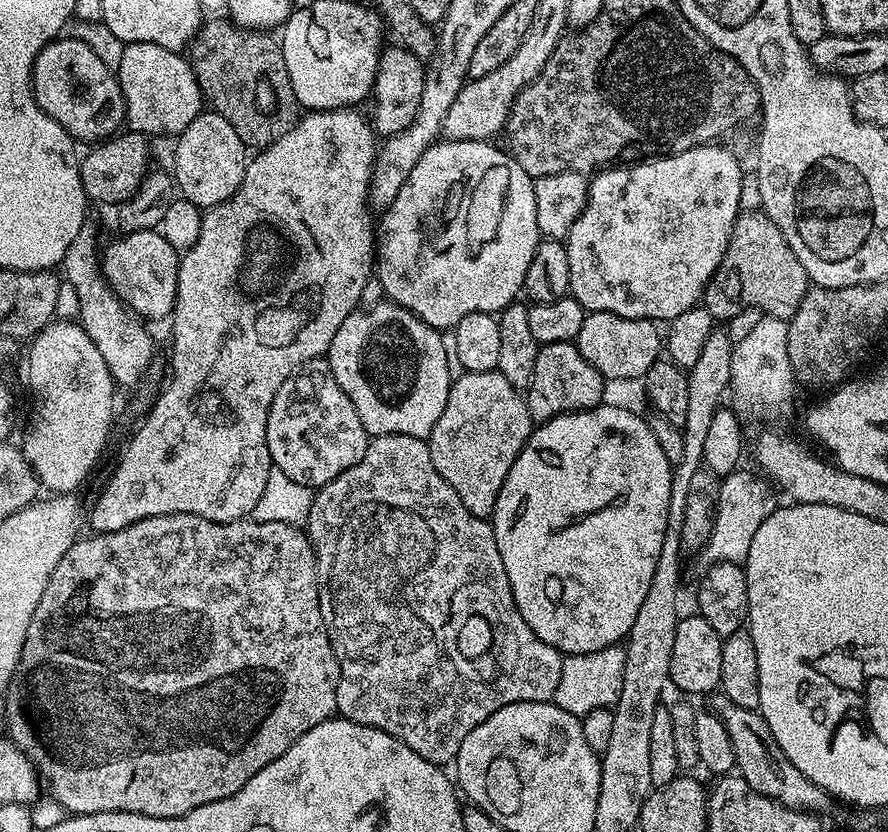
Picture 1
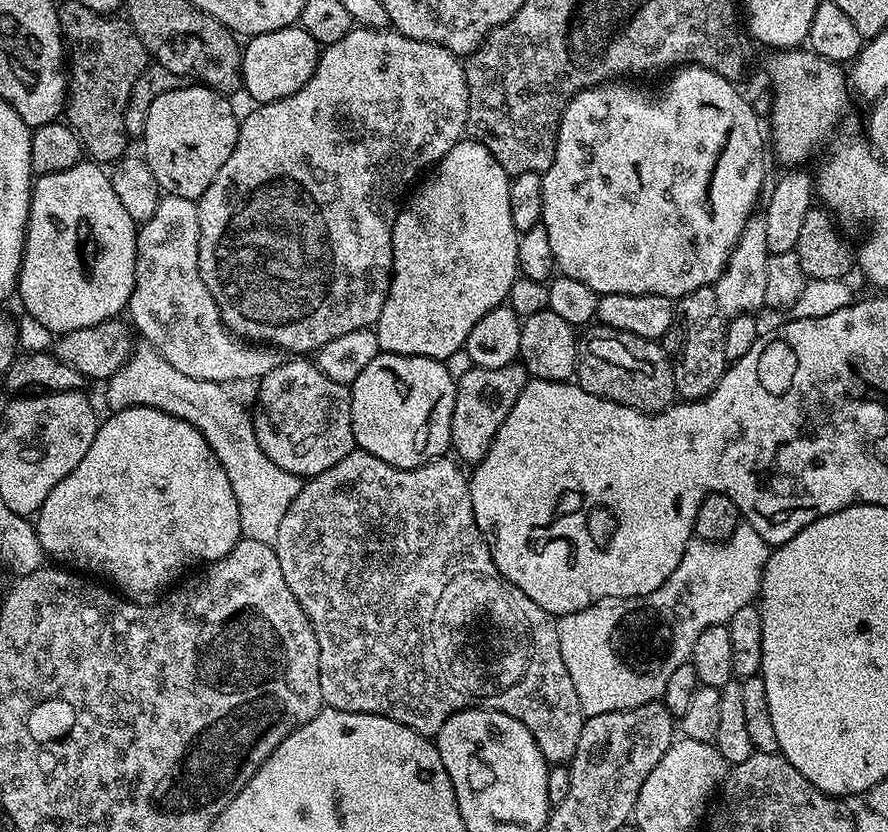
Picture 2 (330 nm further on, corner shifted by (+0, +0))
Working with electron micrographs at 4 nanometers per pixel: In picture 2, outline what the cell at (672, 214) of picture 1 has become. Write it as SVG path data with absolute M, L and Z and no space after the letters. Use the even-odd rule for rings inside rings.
M690 64L681 67L679 70L671 73L672 81L664 88L664 93L657 100L651 100L644 92L639 92L634 85L628 84L632 82L609 82L606 84L598 84L594 88L582 90L578 95L569 102L566 110L560 115L560 129L556 135L556 149L554 150L554 162L550 162L550 166L542 173L542 214L541 221L546 230L546 235L550 237L550 247L554 250L554 262L556 263L559 275L569 276L570 278L578 278L578 282L583 282L586 286L590 286L590 290L594 290L600 296L606 294L634 294L635 296L645 296L646 294L654 294L655 296L665 296L673 302L680 299L681 296L690 294L699 288L706 288L715 285L717 278L722 274L722 270L726 266L726 262L730 258L730 254L734 250L734 246L738 242L738 238L742 234L742 230L749 216L753 215L756 199L760 196L760 191L764 188L764 148L766 152L766 132L760 129L760 120L756 117L754 109L748 105L748 100L742 93L736 89L737 85L731 80L722 78L722 74L718 74L709 68L700 68L696 64Z

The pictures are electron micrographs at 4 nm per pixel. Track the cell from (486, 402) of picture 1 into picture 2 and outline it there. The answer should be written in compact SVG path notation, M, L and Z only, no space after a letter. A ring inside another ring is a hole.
M513 362L500 366L498 369L473 366L470 374L462 374L462 378L456 381L454 414L450 422L450 434L452 435L450 448L453 453L457 452L455 455L465 465L479 464L481 458L490 450L490 442L494 442L494 434L498 434L502 422L506 422L506 414L514 410L518 402L518 394L522 394L528 379L529 374L523 364Z

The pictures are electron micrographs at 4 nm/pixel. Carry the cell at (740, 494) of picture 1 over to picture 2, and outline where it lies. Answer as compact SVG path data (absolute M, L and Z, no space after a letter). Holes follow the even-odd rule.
M742 522L736 527L734 534L730 534L730 538L725 540L702 540L699 538L689 540L686 550L682 554L682 562L678 562L678 570L674 570L674 574L670 574L670 578L666 578L666 582L662 582L662 586L658 586L658 590L650 590L650 594L632 596L628 600L600 600L586 610L578 610L574 614L559 617L556 620L556 629L562 650L562 662L566 662L566 670L570 670L570 682L574 682L574 690L578 690L578 702L582 706L585 717L617 712L618 710L630 710L660 700L666 690L666 681L670 679L670 674L674 674L674 670L678 670L678 666L691 661L694 642L698 642L698 634L702 634L702 630L706 630L710 626L727 625L728 620L734 618L734 614L738 614L738 610L742 610L742 606L753 603L757 599L760 591L760 579L768 561L769 551L770 546L764 541L762 534L758 534L758 530L754 530L754 526Z

